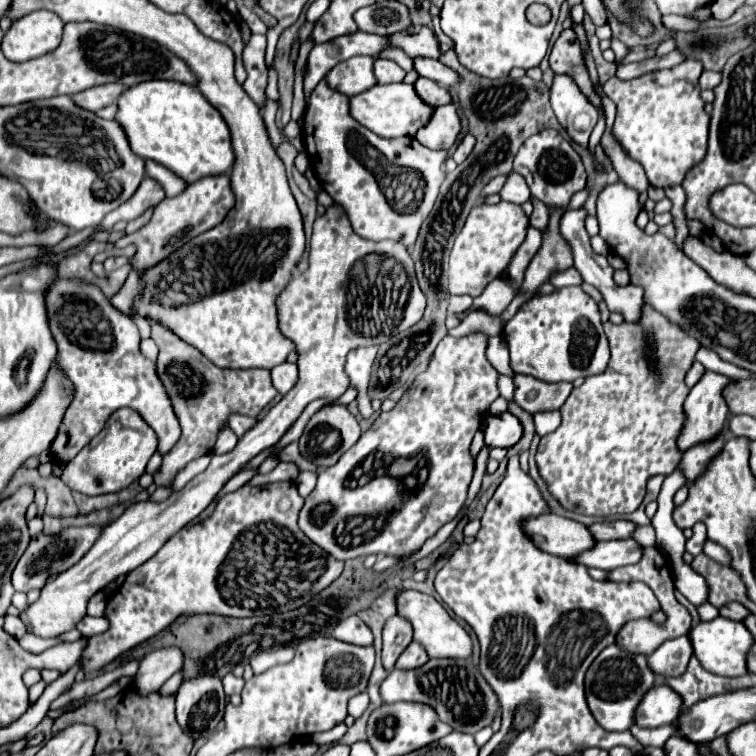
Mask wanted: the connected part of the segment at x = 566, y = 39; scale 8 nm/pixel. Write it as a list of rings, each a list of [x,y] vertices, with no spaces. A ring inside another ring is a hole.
[[[564,30],[560,34],[560,38],[556,40],[552,52],[550,52],[550,68],[556,74],[570,74],[578,88],[586,94],[586,98],[594,104],[594,106],[602,106],[600,98],[594,94],[592,90],[592,82],[588,76],[588,70],[582,62],[582,50],[580,50],[580,42],[574,34],[574,30]]]

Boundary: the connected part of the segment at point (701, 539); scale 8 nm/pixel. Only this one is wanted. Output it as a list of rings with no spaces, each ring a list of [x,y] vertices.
[[[696,524],[694,528],[692,528],[692,538],[686,542],[686,548],[688,548],[688,552],[692,554],[692,556],[698,556],[698,554],[702,554],[702,548],[704,548],[704,542],[708,540],[708,536],[706,536],[706,528],[704,528],[704,524]]]

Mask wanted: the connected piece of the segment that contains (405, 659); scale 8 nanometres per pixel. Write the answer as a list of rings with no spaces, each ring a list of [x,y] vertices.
[[[410,642],[408,648],[400,654],[396,668],[412,670],[412,668],[420,668],[424,662],[428,662],[428,654],[424,652],[424,648],[418,642]]]

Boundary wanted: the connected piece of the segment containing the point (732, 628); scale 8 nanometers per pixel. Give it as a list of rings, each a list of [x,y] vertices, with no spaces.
[[[722,616],[710,622],[700,622],[694,630],[690,630],[690,642],[702,668],[706,668],[708,672],[718,676],[744,676],[748,672],[746,660],[750,648],[754,646],[754,640],[750,630],[742,622],[734,622]]]

